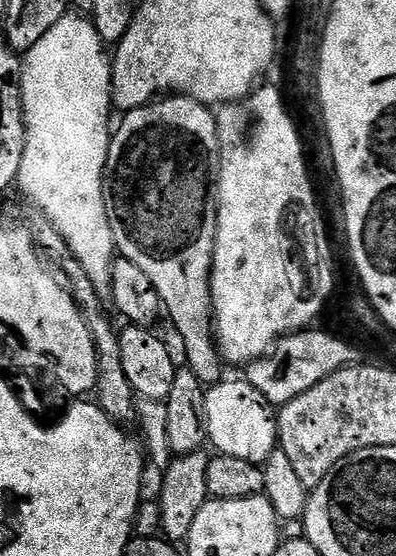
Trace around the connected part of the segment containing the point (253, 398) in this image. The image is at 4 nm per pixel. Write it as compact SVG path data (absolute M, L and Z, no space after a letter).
M224 378L218 384L210 385L205 394L205 418L207 419L207 439L210 447L215 447L214 451L220 456L241 458L244 462L253 462L262 466L277 450L279 426L276 409L267 401L265 394L261 394L261 390L257 390L245 378L239 378L239 380Z

